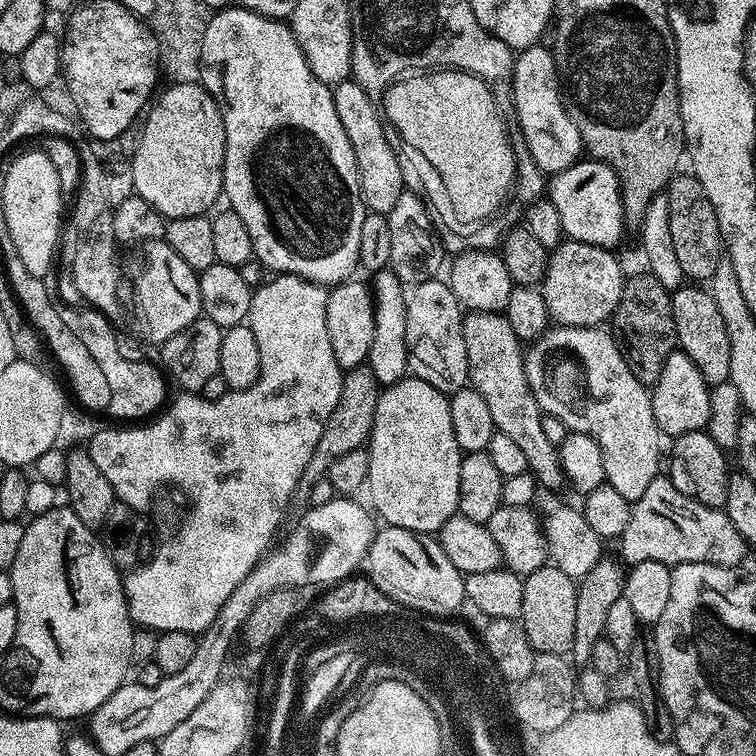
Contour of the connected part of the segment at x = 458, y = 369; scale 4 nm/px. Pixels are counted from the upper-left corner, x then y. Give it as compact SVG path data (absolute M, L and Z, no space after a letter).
M433 278L415 285L406 296L406 350L408 371L422 382L430 382L439 392L451 394L469 387L468 363L466 362L466 338L462 338L462 326L466 312L461 308L454 290L443 279Z

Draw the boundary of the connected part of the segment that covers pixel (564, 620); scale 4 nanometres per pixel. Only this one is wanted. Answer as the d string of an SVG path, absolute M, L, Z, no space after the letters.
M545 566L523 577L520 625L530 638L530 646L538 654L567 657L574 646L574 618L578 615L578 584L573 577L555 566Z

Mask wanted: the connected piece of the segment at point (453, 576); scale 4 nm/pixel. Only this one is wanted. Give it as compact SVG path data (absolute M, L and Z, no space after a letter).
M391 526L381 527L370 542L370 550L366 557L366 575L374 586L378 586L378 590L382 590L382 594L386 594L394 602L428 616L448 618L454 614L451 612L458 611L466 604L464 599L465 573L459 572L454 562L446 558L446 550L442 550L439 539L432 534Z

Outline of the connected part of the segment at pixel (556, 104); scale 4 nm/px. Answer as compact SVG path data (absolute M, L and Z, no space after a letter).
M543 43L525 48L516 56L516 78L512 82L512 101L516 107L516 123L526 138L526 146L530 154L534 154L534 162L546 174L555 174L575 164L582 156L580 131L574 126L574 118L570 118L568 105L564 103L564 93L560 83L560 74L556 70L556 59L552 57L551 47Z

